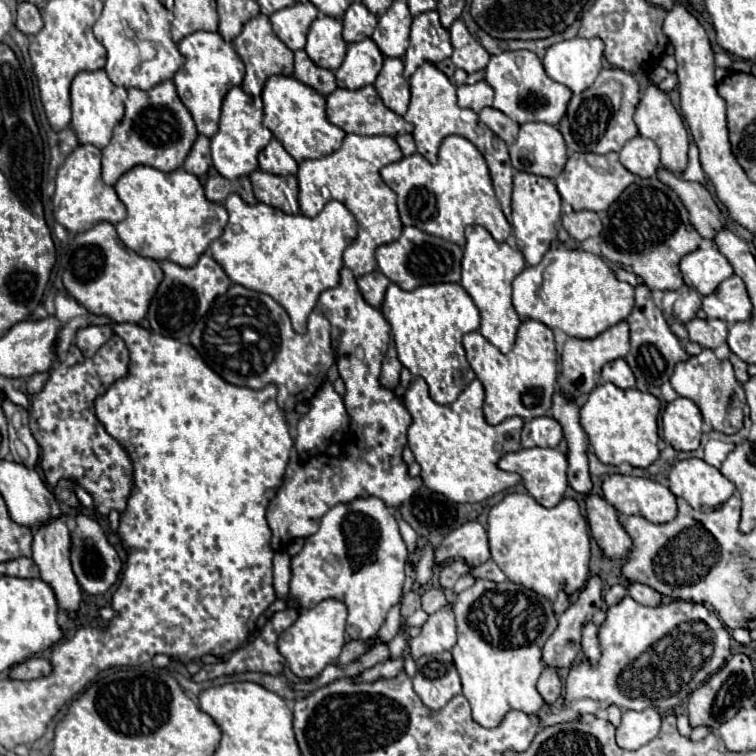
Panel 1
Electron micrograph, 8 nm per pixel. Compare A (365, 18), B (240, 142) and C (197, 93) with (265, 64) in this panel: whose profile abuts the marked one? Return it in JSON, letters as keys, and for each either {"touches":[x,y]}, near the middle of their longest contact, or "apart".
{"A":"apart","B":{"touches":[248,93]},"C":{"touches":[241,60]}}

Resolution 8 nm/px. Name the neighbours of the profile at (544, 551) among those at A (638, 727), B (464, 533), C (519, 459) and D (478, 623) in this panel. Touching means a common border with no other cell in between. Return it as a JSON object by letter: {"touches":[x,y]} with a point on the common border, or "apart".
{"A":"apart","B":{"touches":[487,541]},"C":{"touches":[540,503]},"D":{"touches":[530,589]}}

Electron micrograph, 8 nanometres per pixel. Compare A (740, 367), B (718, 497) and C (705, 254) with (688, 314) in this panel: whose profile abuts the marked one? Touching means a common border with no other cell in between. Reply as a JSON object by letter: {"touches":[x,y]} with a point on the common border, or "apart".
{"A":"apart","B":"apart","C":{"touches":[690,285]}}

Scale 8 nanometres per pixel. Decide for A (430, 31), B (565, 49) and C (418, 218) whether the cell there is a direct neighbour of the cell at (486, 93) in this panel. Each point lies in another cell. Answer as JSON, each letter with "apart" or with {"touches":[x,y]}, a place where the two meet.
{"A":"apart","B":"apart","C":"apart"}

